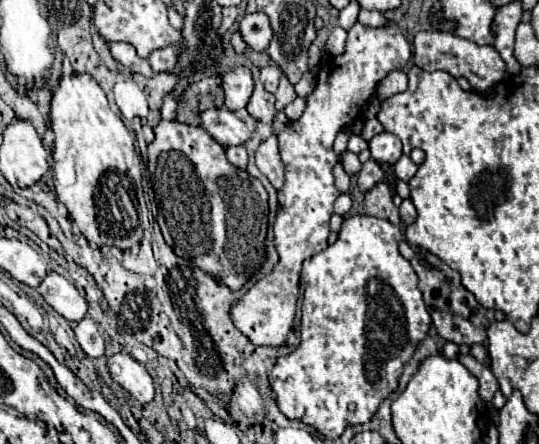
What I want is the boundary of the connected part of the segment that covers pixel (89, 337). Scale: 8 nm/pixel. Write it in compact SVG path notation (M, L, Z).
M86 316L84 320L80 320L80 322L76 324L74 334L76 334L76 340L78 340L80 348L82 348L88 356L92 356L92 358L104 356L104 352L106 352L104 338L102 338L102 334L100 334L96 322L94 322L90 316Z

